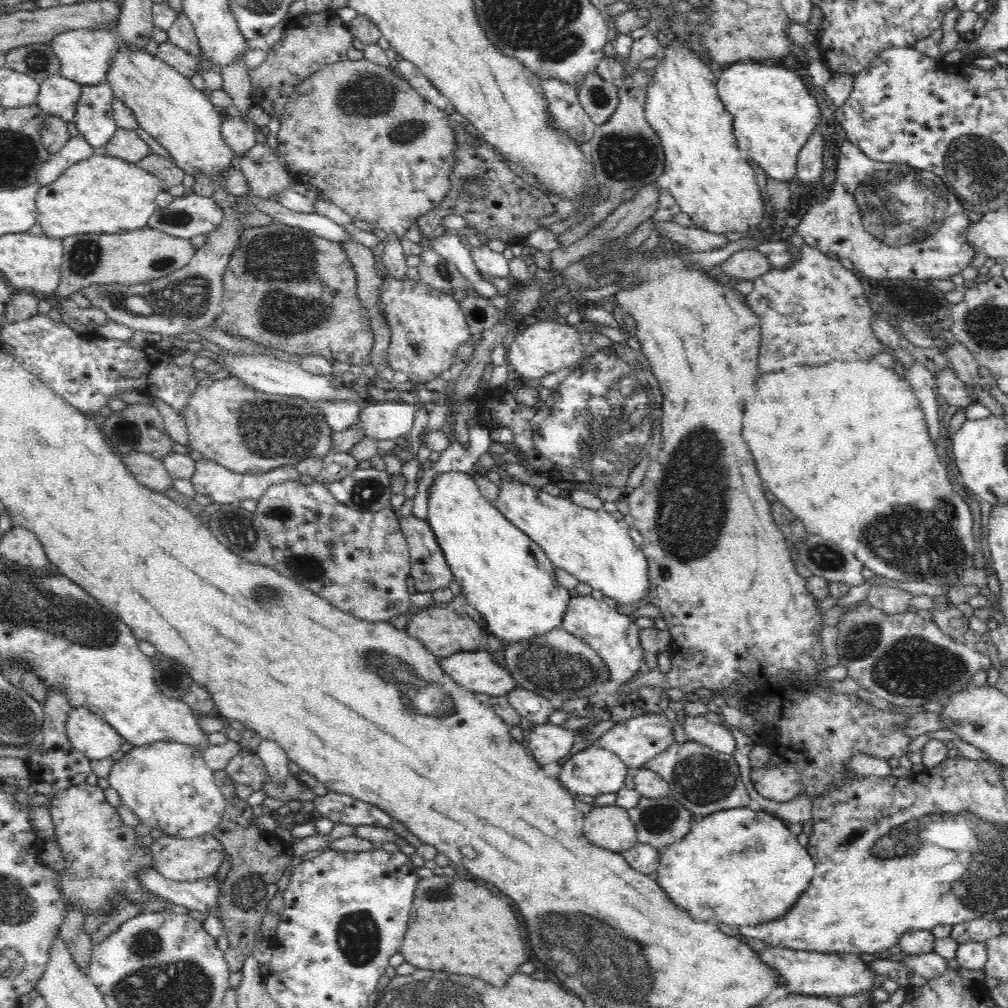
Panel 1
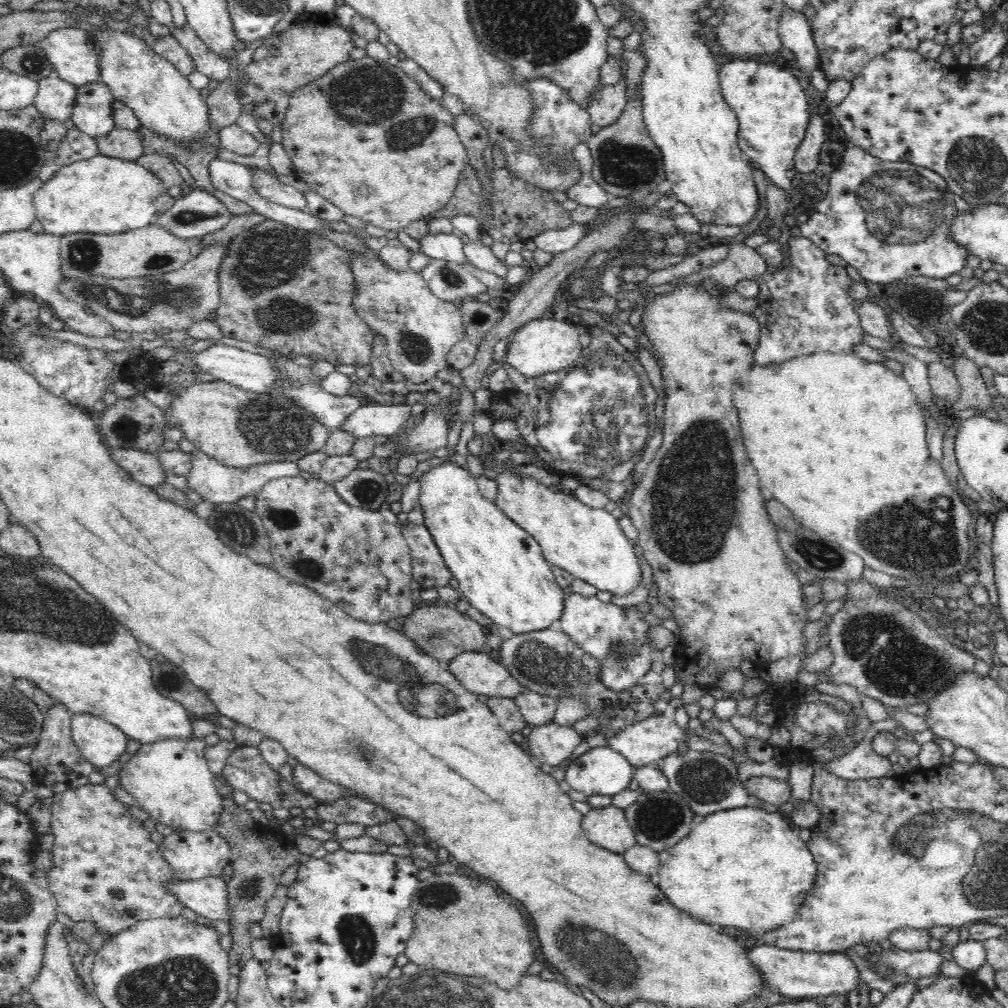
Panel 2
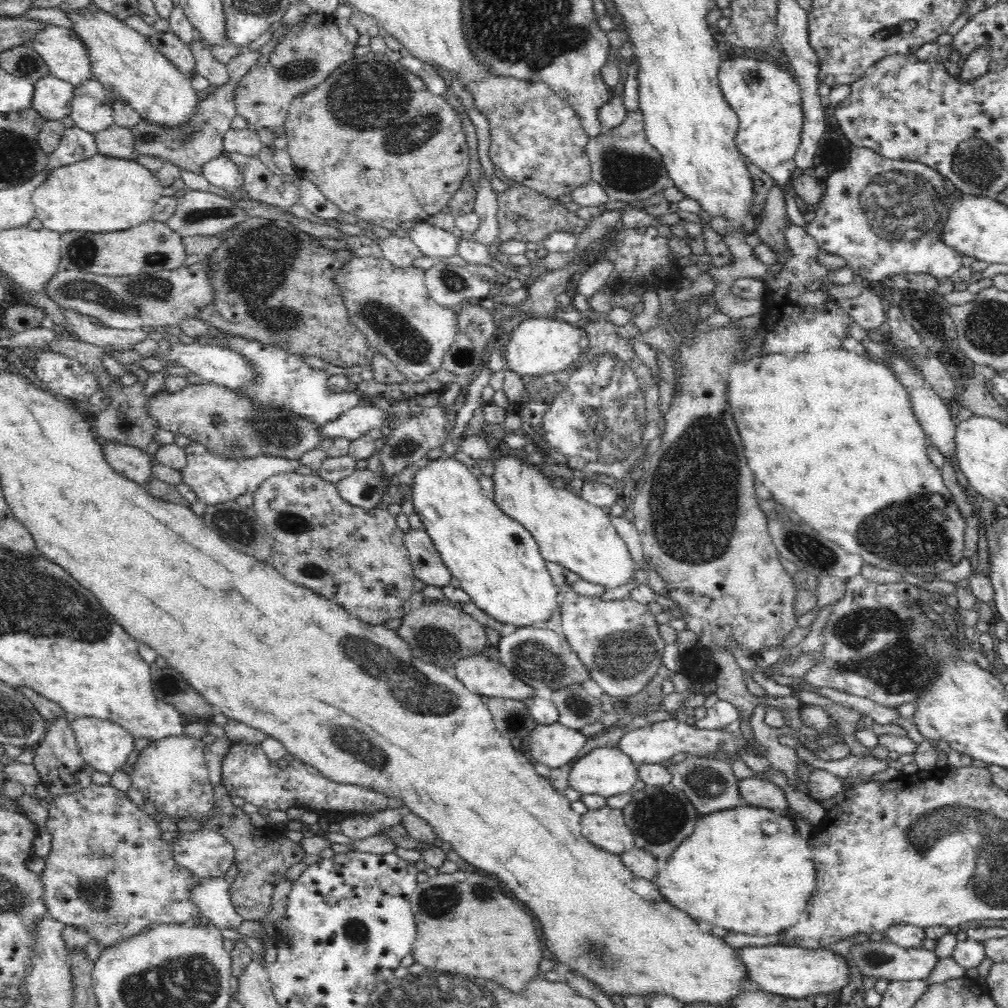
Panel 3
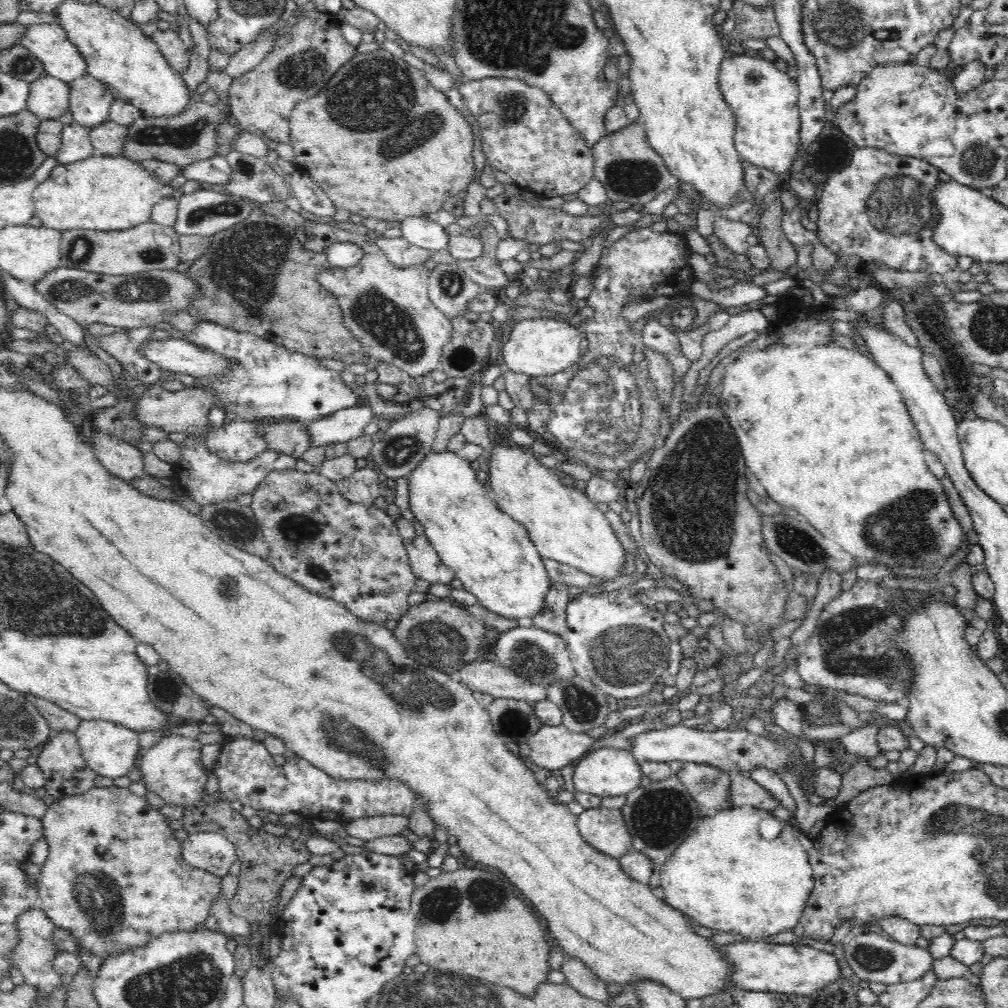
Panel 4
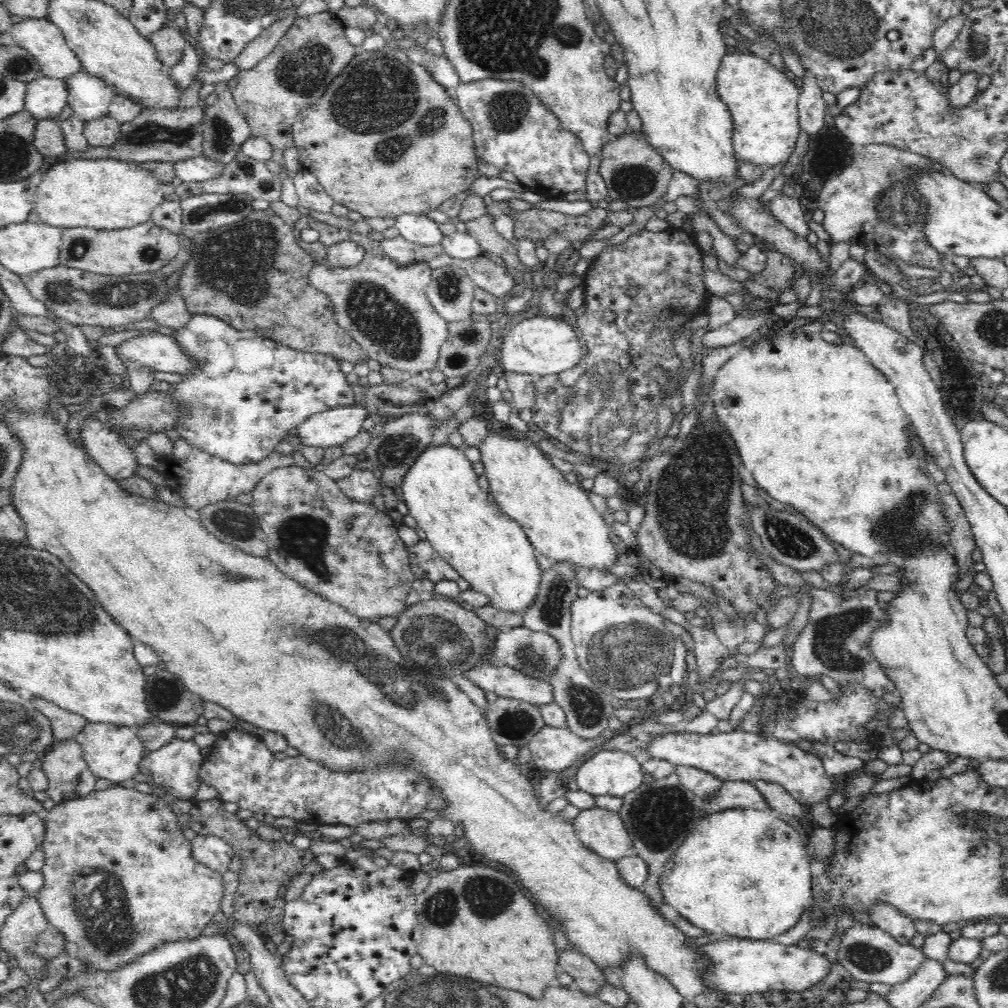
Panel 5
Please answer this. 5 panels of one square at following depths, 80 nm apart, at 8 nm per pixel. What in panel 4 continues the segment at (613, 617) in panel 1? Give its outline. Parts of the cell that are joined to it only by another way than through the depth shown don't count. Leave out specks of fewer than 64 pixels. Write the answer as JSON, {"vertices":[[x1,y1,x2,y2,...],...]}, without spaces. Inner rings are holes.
{"vertices":[[621,588,620,590,616,590,613,592,603,592,600,595,592,595,592,594,579,594,571,596,571,599,568,601,566,607,566,626,567,631,563,634,563,638,567,642,567,647,569,651,572,653,573,658,575,659,577,665,581,665,588,672,588,676,590,681,598,688,602,689,604,695,610,695,617,699,627,699,634,698,637,696,645,695,649,693,656,682,662,683,665,679,665,676,669,675,668,672,668,649,670,648,670,637,666,634,664,630,663,624,665,623,664,612,648,609,642,601,640,601,640,597,638,594,632,590,632,588]]}

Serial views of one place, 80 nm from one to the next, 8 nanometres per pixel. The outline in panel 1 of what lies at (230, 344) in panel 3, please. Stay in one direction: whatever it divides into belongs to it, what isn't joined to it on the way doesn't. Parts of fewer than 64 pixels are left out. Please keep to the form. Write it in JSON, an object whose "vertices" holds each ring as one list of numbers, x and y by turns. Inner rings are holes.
{"vertices":[[318,400,314,407,318,407,330,425,332,432,344,432,358,420,361,414,363,403,360,402,324,402]]}

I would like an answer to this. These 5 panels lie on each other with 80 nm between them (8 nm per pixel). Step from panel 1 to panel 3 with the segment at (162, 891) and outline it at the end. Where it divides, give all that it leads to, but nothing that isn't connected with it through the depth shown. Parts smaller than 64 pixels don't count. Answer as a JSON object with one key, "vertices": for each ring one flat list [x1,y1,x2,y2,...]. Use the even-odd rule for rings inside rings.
{"vertices":[[224,877,203,878,191,888,191,901,201,916,206,916,218,929,237,930,244,922,236,912,230,896,230,887]]}

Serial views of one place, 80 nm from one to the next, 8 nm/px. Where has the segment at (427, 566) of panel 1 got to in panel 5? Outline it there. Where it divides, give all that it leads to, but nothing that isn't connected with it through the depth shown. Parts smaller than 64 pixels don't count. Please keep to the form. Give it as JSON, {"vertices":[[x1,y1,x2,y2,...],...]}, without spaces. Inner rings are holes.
{"vertices":[[420,540,416,545,408,547,412,572,416,578,428,578,433,583,441,580,456,580,458,572,446,561,440,558,433,546,426,540]]}

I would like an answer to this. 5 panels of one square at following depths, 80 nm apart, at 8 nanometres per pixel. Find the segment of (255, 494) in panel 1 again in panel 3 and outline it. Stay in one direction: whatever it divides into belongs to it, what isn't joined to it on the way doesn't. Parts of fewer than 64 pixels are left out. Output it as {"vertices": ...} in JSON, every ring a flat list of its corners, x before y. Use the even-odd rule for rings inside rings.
{"vertices":[[191,441,184,450,187,455,187,466,181,471,183,489,192,498,203,502,206,506,236,501,244,494,253,495,264,480,270,478,270,476,276,476,276,474,282,474,282,472,298,472,300,466,299,460,272,456,258,456,244,461,224,459,212,455,208,448,194,441]]}

